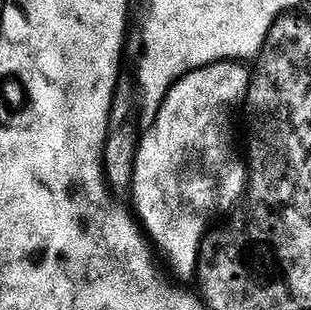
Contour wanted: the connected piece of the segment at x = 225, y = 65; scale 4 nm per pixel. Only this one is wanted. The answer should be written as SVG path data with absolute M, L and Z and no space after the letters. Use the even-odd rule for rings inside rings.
M240 60L215 62L183 74L169 87L152 127L139 139L130 187L131 209L147 237L155 245L157 242L176 266L197 269L200 244L210 229L208 218L239 207L242 200L234 198L243 199L247 191L248 168L232 143L234 122L226 120L234 120L234 115L226 108L234 104L236 96L246 98L251 83L249 67ZM180 156L190 160L184 162L188 170L184 170L184 184L172 186L164 180L166 166L170 168L170 160ZM212 182L218 182L218 186L212 186Z

